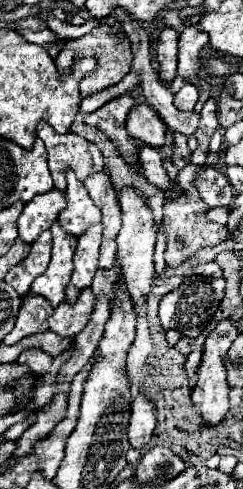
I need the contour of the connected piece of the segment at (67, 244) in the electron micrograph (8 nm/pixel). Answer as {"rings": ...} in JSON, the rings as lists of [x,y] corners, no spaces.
{"rings":[[[56,220],[50,228],[52,232],[52,260],[44,274],[40,274],[30,292],[36,292],[52,302],[52,306],[58,306],[64,300],[64,288],[72,274],[72,256],[76,250],[76,236],[64,232],[60,222]]]}

